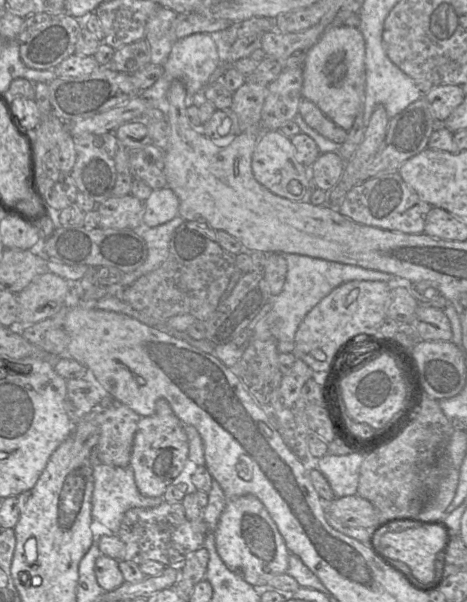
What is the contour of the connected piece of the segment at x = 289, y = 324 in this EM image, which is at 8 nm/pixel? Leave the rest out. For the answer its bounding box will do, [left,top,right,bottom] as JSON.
[251,253,395,353]

